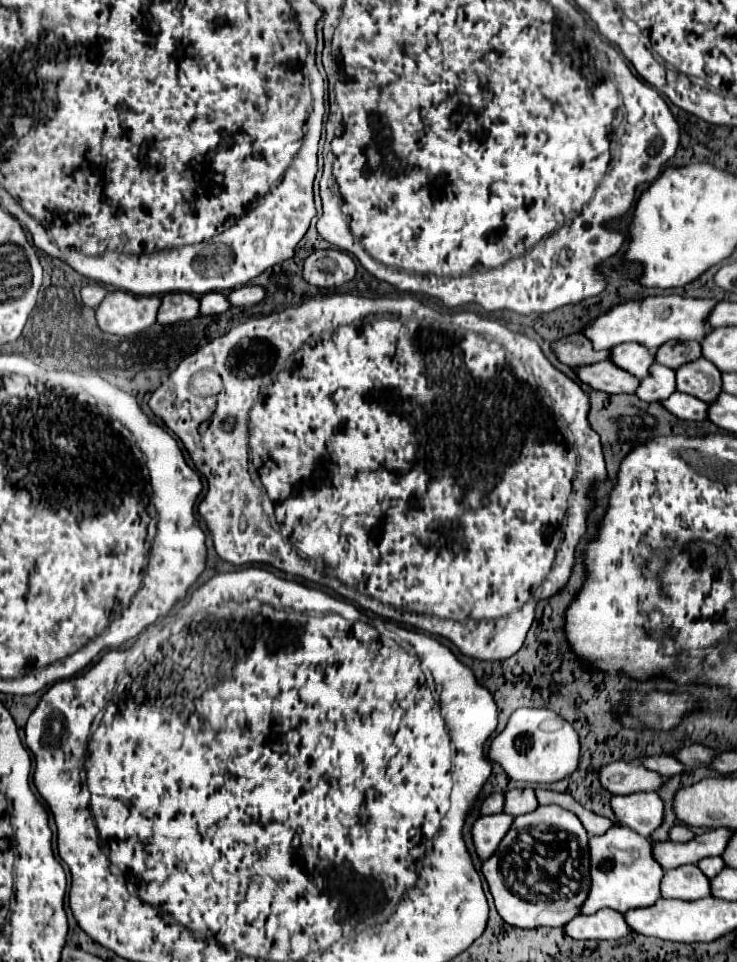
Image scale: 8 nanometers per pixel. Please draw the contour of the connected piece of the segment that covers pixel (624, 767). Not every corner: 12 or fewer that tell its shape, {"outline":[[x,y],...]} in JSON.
{"outline":[[630,761],[598,771],[612,795],[656,791],[662,777]]}

